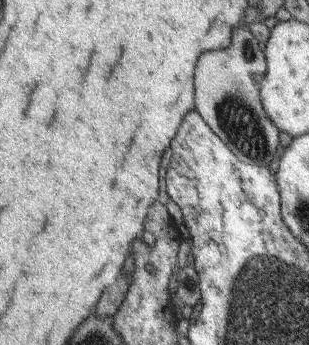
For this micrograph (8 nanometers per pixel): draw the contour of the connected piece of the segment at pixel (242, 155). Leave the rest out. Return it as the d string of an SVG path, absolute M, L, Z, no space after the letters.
M249 43L244 44L243 48L231 48L229 44L229 48L221 54L205 52L205 56L201 56L201 64L197 64L197 108L195 110L239 162L268 168L271 160L279 154L280 147L278 130L266 119L265 111L259 100L259 83L265 72L266 64L263 62L263 54L259 58L255 58L255 54L257 50L255 48L251 50Z

